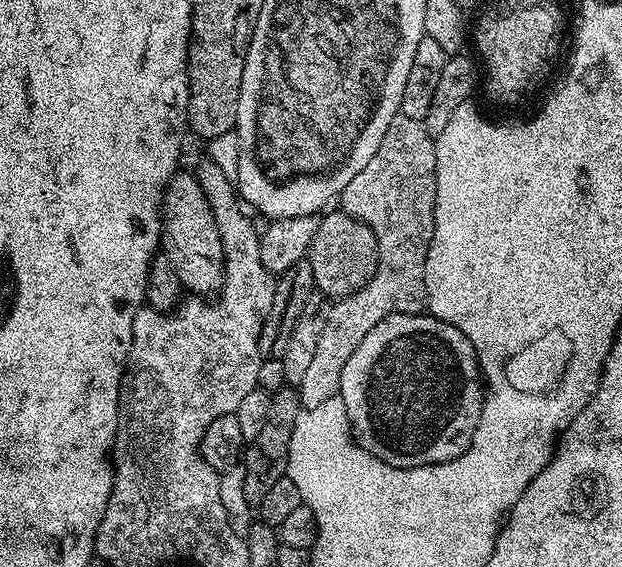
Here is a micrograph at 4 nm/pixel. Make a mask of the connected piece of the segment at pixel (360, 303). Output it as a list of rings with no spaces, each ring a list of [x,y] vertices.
[[[401,115],[388,123],[376,155],[368,167],[344,187],[340,195],[341,212],[360,219],[376,235],[378,266],[376,275],[360,291],[335,300],[329,306],[324,335],[316,343],[316,355],[304,379],[296,386],[302,409],[311,409],[339,396],[340,375],[352,351],[360,347],[364,335],[393,313],[420,313],[426,309],[424,259],[434,234],[436,207],[436,147],[423,122]]]

